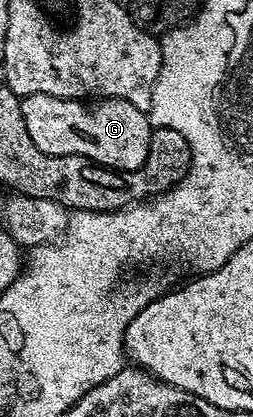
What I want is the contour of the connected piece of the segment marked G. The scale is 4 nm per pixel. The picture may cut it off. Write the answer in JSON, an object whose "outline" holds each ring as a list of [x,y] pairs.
{"outline":[[[34,93],[21,98],[20,108],[26,121],[26,129],[34,145],[38,145],[42,153],[81,155],[103,167],[111,167],[113,171],[133,171],[142,165],[142,161],[146,161],[154,128],[148,122],[147,114],[134,109],[130,101],[81,101]]]}

